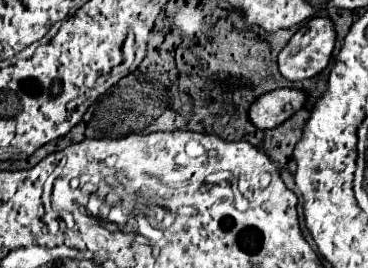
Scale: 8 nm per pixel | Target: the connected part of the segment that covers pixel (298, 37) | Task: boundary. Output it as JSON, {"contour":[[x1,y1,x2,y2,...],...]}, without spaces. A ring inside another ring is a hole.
{"contour":[[312,17,278,55,280,73,288,81,302,81,318,75,330,63,334,45,334,21,330,17]]}

